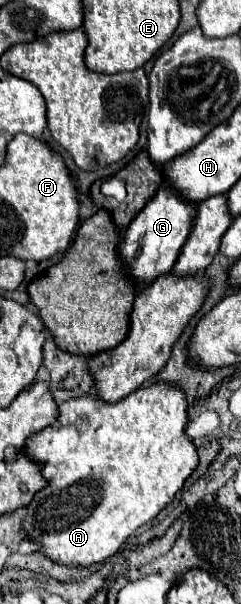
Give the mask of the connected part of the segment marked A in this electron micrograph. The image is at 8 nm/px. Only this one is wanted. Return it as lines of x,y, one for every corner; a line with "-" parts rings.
149,384
117,404
105,404
95,396
67,400
59,404
55,422
25,442
25,456
43,466
41,474
47,486
25,506
23,530
31,542
41,546
39,552
55,564
67,568
91,566
115,554
139,526
151,522
175,498
195,470
197,452
183,432
187,424
185,394
173,384

